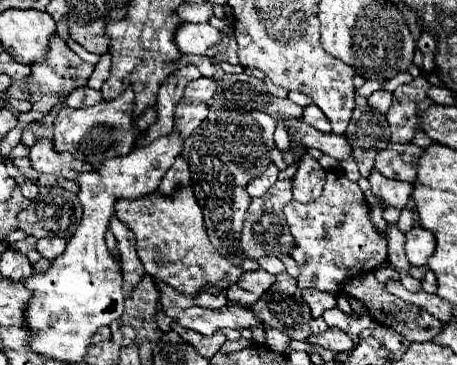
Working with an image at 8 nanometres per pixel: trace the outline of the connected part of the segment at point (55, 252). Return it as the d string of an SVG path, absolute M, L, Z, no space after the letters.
M40 238L38 244L36 244L36 248L38 248L38 252L44 258L52 260L52 258L56 258L56 256L60 256L64 252L66 240L64 238Z

